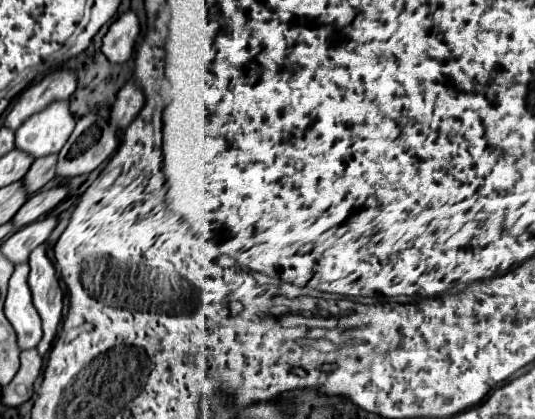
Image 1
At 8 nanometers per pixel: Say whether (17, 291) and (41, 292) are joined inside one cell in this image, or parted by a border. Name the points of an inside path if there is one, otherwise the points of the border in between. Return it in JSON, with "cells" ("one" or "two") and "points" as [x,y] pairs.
{"cells":"two","points":[[28,262],[29,274],[27,285],[31,290],[33,305],[39,317],[41,317],[41,327],[43,330],[42,339],[39,341],[36,349]]}

